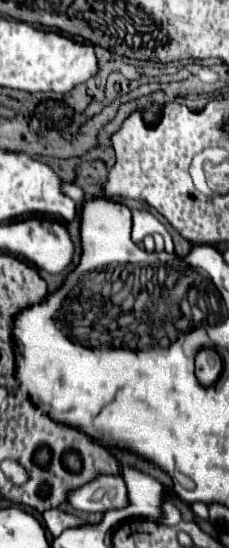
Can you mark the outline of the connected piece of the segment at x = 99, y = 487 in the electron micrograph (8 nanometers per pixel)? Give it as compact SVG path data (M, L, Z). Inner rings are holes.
M98 476L82 486L78 492L70 492L68 502L82 512L108 512L112 508L128 506L126 484L122 476Z

